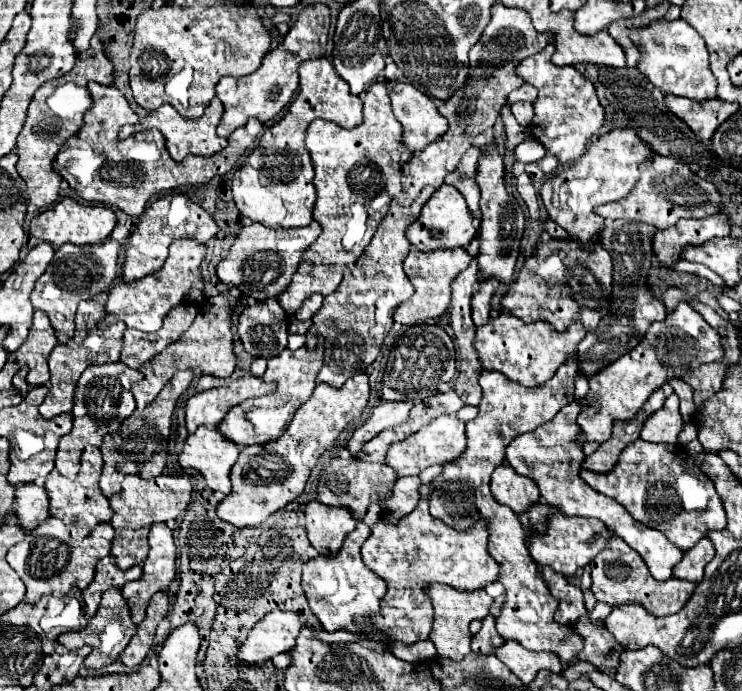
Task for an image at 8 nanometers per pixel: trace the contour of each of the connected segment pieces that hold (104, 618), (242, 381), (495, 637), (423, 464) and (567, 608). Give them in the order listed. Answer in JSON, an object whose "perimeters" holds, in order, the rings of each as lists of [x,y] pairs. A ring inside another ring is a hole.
{"perimeters":[[[[109,590],[109,592],[103,594],[101,604],[97,608],[97,614],[87,622],[85,630],[87,630],[87,636],[83,632],[83,644],[89,644],[93,648],[91,654],[85,658],[85,668],[99,670],[99,668],[115,662],[117,656],[125,650],[125,646],[133,638],[133,634],[137,632],[137,626],[131,622],[129,608],[125,606],[125,600],[121,596],[121,590]],[[85,638],[87,638],[87,642],[85,642]]],[[[245,376],[231,382],[229,386],[205,390],[187,400],[185,426],[189,432],[195,432],[199,426],[217,428],[217,424],[233,406],[247,398],[259,398],[271,392],[275,392],[275,384],[265,384],[255,376]]],[[[487,616],[483,620],[483,628],[471,640],[471,650],[481,652],[481,654],[495,654],[495,650],[503,644],[505,644],[503,636],[497,634],[497,630],[495,630],[495,618]]],[[[439,416],[437,420],[433,420],[431,424],[427,424],[425,428],[421,428],[419,432],[415,432],[413,436],[391,444],[391,448],[385,454],[385,464],[393,468],[393,472],[397,474],[397,478],[403,476],[419,476],[427,466],[433,464],[447,464],[449,460],[457,460],[457,456],[461,456],[461,452],[465,452],[467,448],[467,436],[465,436],[465,422],[461,422],[457,416]]],[[[543,568],[543,580],[559,601],[554,616],[557,624],[575,624],[583,614],[587,614],[583,594],[575,584],[571,584],[563,576],[557,576],[555,572],[549,572],[549,568]]]]}

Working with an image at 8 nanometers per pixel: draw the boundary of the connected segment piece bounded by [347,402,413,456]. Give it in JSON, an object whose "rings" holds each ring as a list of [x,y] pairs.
{"rings":[[[383,402],[379,404],[371,418],[353,432],[351,440],[347,442],[347,450],[357,456],[357,452],[363,448],[365,442],[369,442],[371,438],[375,438],[379,432],[387,430],[387,428],[393,428],[393,426],[399,426],[407,420],[409,416],[409,410],[411,410],[411,402]]]}

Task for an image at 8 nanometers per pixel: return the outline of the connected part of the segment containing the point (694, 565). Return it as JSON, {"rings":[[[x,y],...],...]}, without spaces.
{"rings":[[[701,538],[689,552],[683,554],[681,562],[673,568],[673,576],[681,580],[691,580],[691,582],[701,582],[703,578],[703,568],[711,562],[715,556],[715,548],[709,538]]]}

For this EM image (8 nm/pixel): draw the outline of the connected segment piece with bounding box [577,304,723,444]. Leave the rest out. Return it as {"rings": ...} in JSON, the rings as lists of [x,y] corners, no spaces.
{"rings":[[[681,304],[677,312],[671,312],[663,322],[653,322],[647,336],[625,356],[617,358],[613,364],[601,368],[597,374],[589,376],[589,392],[579,400],[581,412],[577,424],[581,434],[577,442],[605,442],[611,438],[611,428],[615,420],[631,420],[647,402],[649,394],[661,388],[671,378],[681,378],[685,372],[699,368],[707,362],[717,362],[723,356],[721,338],[697,312],[687,304]]]}

